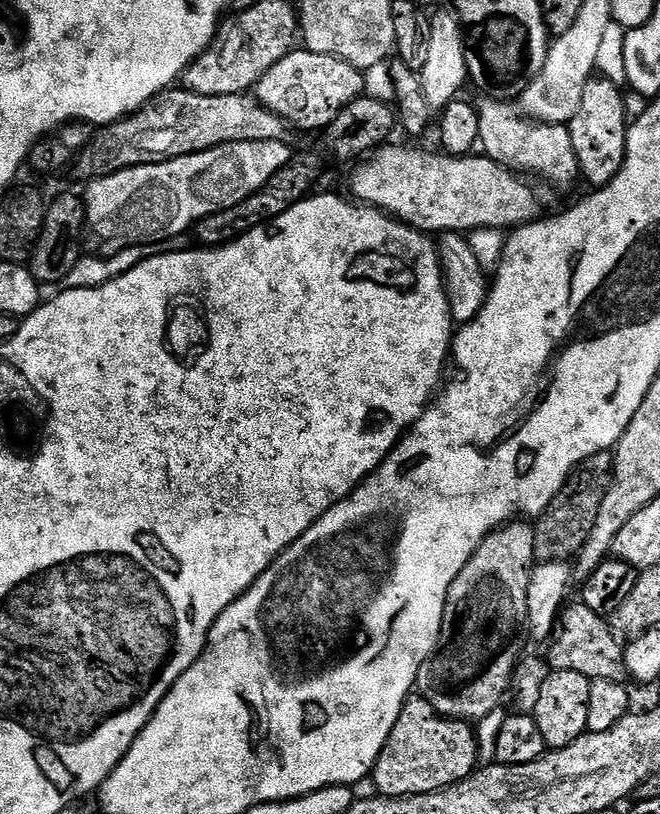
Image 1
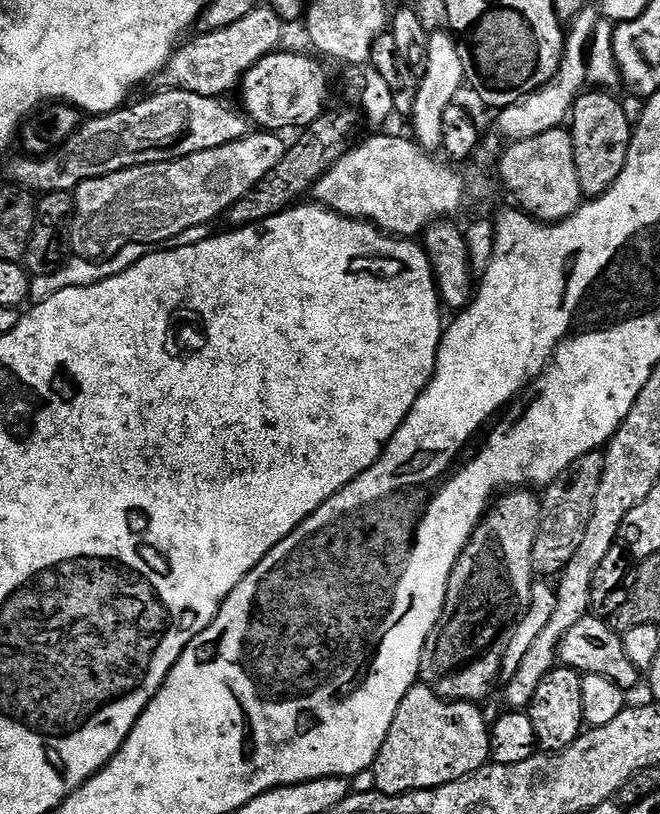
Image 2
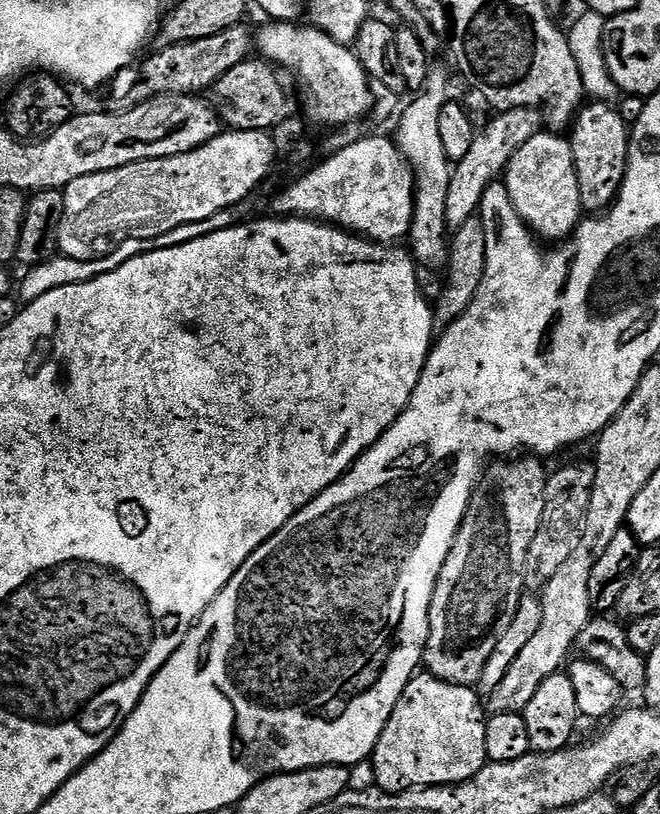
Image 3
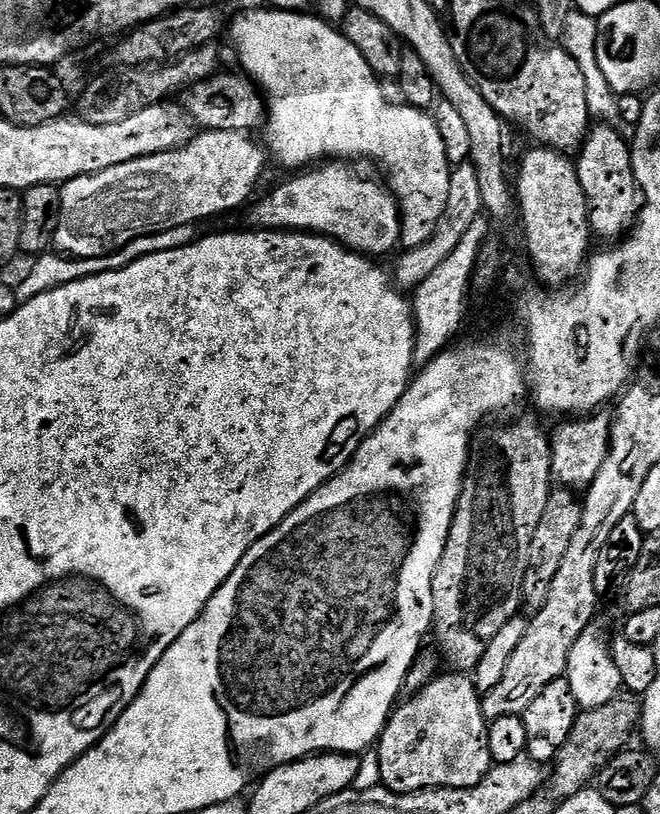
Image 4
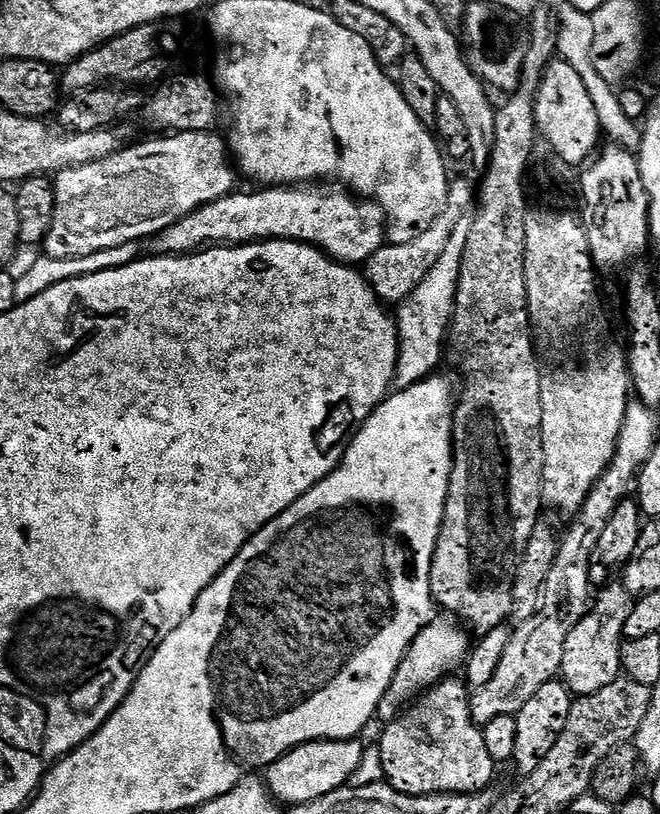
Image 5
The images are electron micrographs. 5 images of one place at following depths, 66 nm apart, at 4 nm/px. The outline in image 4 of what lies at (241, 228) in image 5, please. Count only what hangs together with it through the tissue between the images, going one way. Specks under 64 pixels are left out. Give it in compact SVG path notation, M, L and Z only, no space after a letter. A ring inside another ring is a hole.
M324 162L311 170L293 175L296 176L293 180L278 185L273 192L266 193L260 201L257 199L251 205L252 220L256 223L253 225L266 232L311 232L327 236L351 252L359 252L369 258L380 258L376 256L384 256L392 251L395 253L400 244L400 202L383 179L375 180L356 167L360 166L352 162Z

